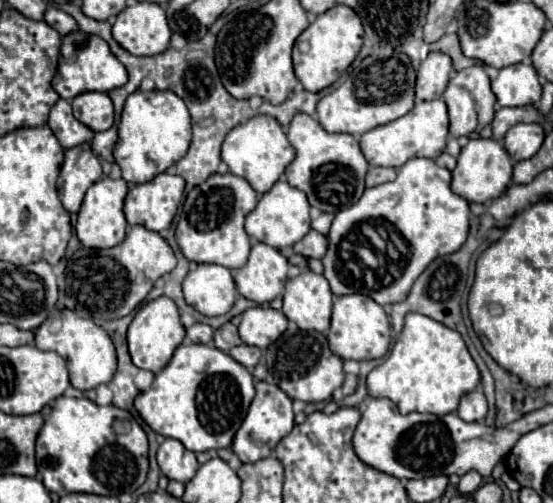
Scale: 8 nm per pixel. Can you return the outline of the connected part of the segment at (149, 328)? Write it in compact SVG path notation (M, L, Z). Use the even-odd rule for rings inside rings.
M158 297L146 303L144 307L140 307L128 327L128 349L130 349L132 363L140 369L160 373L166 367L166 363L172 359L182 339L184 339L184 327L180 323L176 303L172 303L172 299L168 297Z

